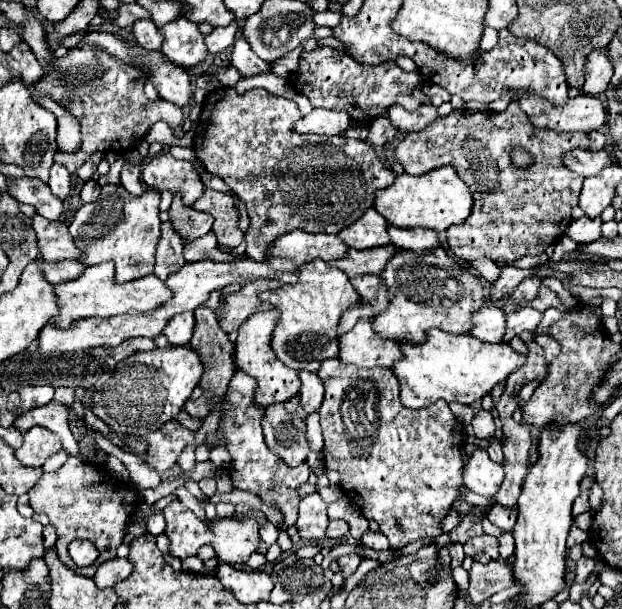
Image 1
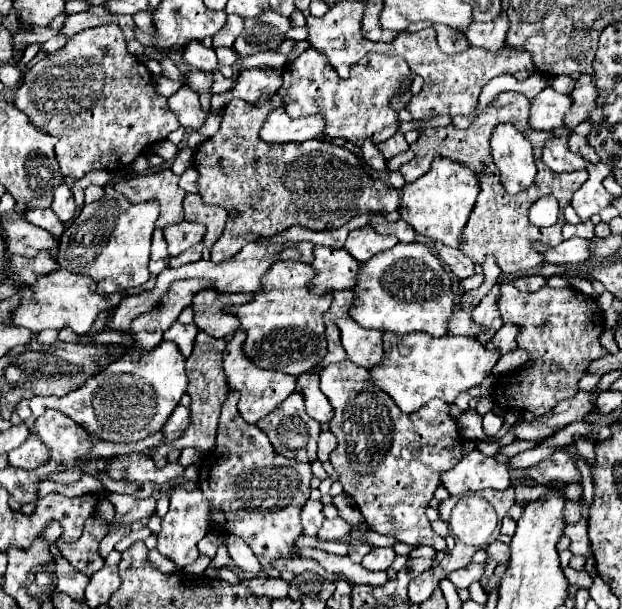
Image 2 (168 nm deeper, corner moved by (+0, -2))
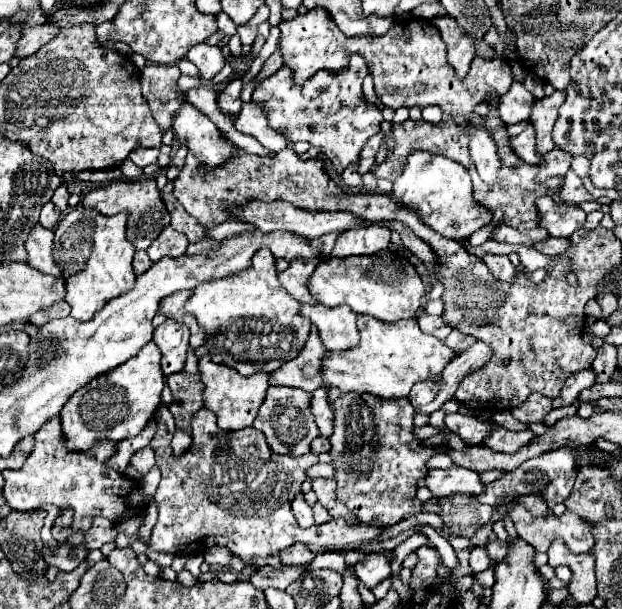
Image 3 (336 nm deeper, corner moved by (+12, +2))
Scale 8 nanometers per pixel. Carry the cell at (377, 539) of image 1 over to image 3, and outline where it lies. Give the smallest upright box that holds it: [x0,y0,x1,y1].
[354,554,392,590]

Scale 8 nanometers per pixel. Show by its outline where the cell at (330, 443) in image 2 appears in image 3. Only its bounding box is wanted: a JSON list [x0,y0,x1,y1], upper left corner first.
[310,388,334,436]

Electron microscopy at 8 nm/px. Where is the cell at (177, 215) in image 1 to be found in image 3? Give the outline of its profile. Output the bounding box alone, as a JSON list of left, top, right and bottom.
[148,226,188,262]

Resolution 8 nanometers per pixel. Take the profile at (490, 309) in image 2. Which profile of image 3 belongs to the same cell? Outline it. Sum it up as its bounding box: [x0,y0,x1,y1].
[446,330,476,356]

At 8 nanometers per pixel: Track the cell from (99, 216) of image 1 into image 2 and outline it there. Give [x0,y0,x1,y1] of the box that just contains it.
[58,184,156,294]

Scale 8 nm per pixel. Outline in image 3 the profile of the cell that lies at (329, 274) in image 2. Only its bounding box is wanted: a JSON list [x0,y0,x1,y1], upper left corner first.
[278,258,322,304]

